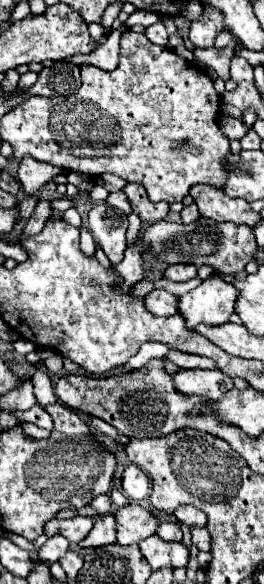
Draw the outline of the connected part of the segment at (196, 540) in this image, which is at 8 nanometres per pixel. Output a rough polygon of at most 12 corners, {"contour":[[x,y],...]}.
{"contour":[[207,526],[189,528],[191,542],[203,552],[211,550]]}

